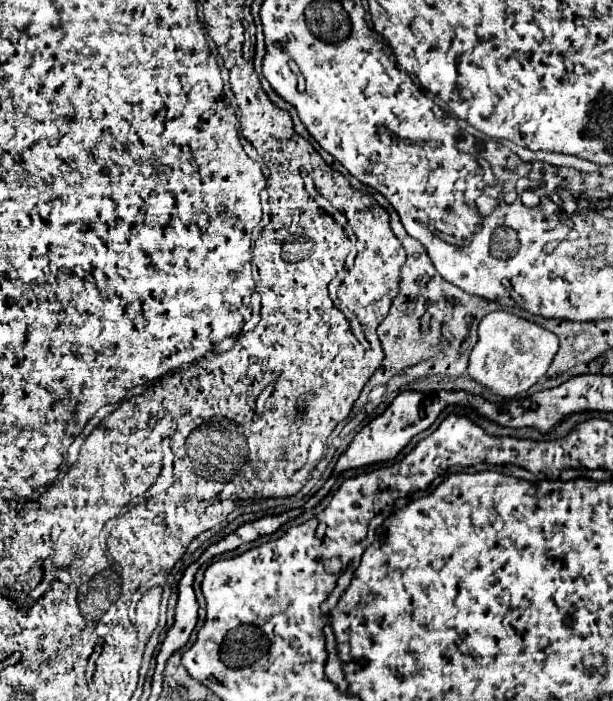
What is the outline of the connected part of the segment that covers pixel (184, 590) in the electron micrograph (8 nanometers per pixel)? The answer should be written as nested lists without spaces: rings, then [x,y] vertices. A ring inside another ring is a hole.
[[[192,563],[180,583],[178,583],[178,605],[176,605],[176,617],[174,617],[174,625],[172,629],[168,631],[166,639],[180,639],[184,643],[180,643],[180,647],[186,645],[192,629],[196,627],[196,621],[198,621],[198,601],[196,601],[196,595],[194,595],[194,589],[192,589],[192,583],[194,583],[194,575],[198,571],[198,563]]]

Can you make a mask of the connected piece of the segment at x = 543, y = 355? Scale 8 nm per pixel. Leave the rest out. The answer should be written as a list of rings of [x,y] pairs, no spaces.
[[[494,311],[478,325],[478,343],[470,353],[468,375],[502,397],[514,397],[546,375],[556,351],[558,339],[550,337],[544,327],[506,311]]]

